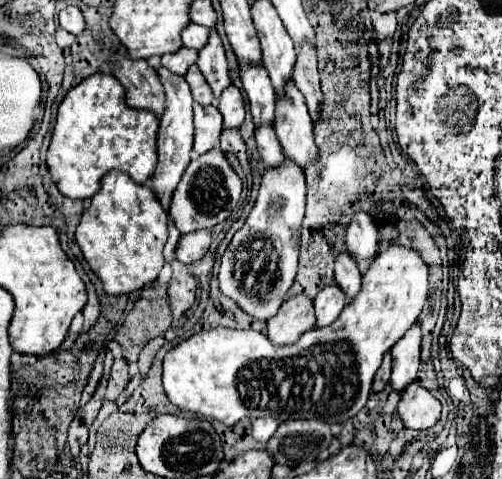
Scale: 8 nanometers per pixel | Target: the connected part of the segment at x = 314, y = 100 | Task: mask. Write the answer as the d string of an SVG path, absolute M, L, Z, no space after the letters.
M313 46L299 48L295 70L293 70L293 82L305 96L309 116L311 116L313 124L317 124L321 118L323 92L321 92L321 82L319 82L319 72L317 72L317 54L315 54Z

